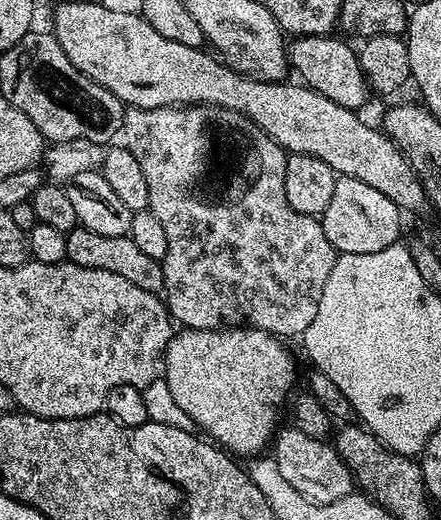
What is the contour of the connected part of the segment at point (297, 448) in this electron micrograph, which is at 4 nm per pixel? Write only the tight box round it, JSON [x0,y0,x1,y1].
[273,427,356,503]

